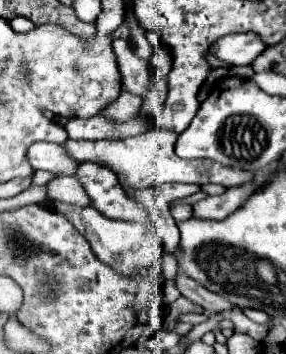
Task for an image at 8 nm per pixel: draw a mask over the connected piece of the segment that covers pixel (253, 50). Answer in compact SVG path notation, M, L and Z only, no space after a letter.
M233 33L225 35L213 45L213 55L229 65L251 65L251 61L263 53L267 45L257 33Z

